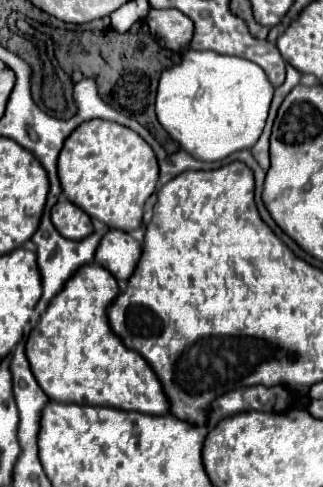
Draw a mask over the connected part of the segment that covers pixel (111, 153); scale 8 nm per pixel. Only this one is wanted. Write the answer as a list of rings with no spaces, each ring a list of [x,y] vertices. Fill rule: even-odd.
[[[88,120],[64,140],[58,178],[62,194],[90,218],[130,232],[140,226],[144,202],[156,190],[158,162],[152,148],[134,130],[108,120]]]

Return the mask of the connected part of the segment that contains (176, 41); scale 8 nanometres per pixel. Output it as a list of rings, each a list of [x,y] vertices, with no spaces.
[[[150,10],[146,22],[160,46],[172,52],[186,50],[186,44],[190,44],[194,34],[192,20],[180,10]]]

